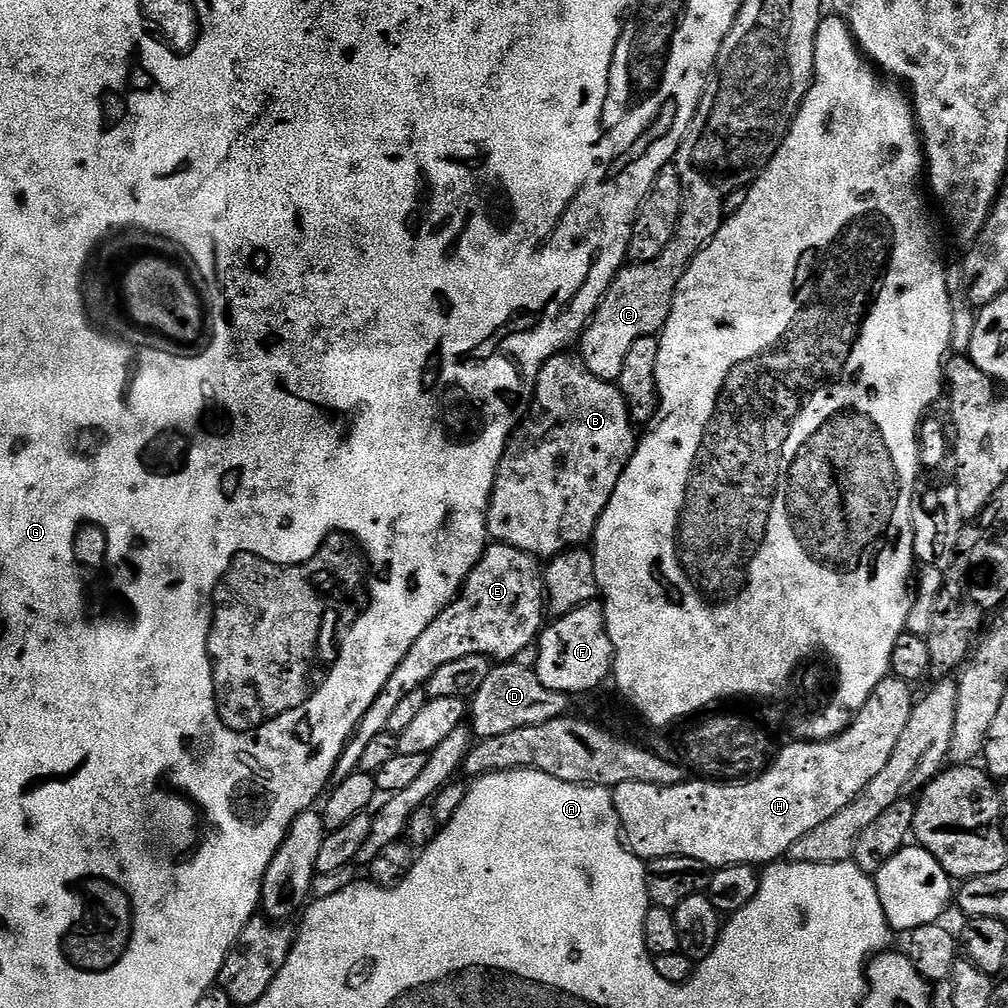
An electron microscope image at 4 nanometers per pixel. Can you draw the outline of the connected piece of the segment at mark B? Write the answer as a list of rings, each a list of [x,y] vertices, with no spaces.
[[[568,355],[551,356],[542,366],[542,370],[538,374],[536,392],[533,394],[531,405],[527,409],[527,412],[529,411],[528,417],[525,420],[523,417],[515,425],[513,434],[508,440],[508,449],[504,451],[504,457],[496,475],[496,485],[492,491],[492,501],[488,504],[489,537],[493,541],[521,548],[522,551],[529,552],[531,556],[537,558],[551,558],[559,554],[559,552],[567,552],[569,548],[587,545],[595,537],[598,522],[614,494],[614,486],[618,486],[618,478],[622,478],[630,458],[636,453],[638,443],[637,425],[633,421],[631,412],[628,411],[628,403],[620,392],[619,387],[611,380],[603,380],[595,376],[579,355]]]

